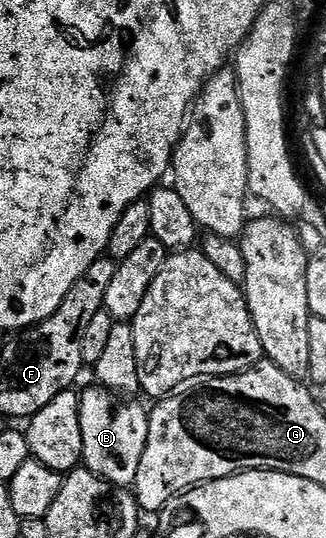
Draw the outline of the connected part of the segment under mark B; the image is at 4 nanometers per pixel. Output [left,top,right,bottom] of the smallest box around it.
[79,388,149,487]

